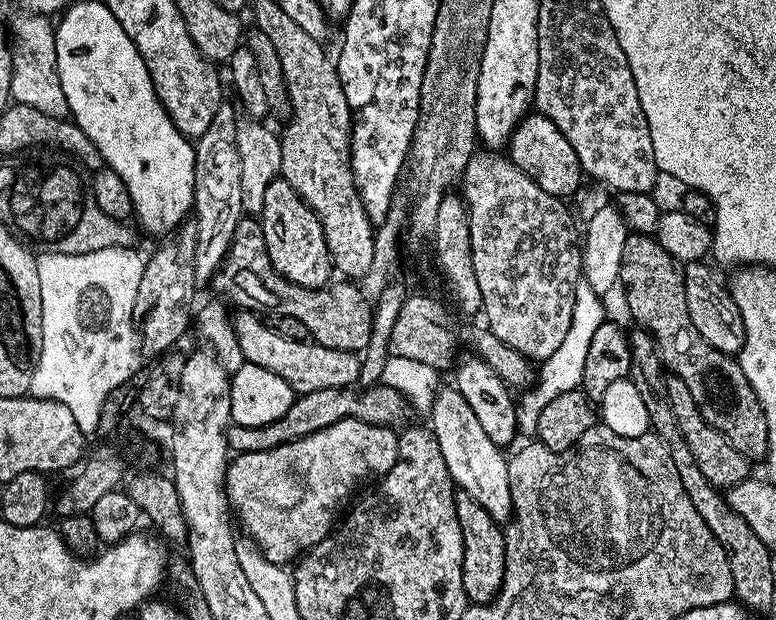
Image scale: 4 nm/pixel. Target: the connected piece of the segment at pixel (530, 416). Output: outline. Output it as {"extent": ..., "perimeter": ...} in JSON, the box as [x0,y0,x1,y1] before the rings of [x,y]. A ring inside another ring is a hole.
{"extent":[516,278,606,433],"perimeter":[[[583,278],[576,284],[574,294],[574,314],[570,318],[570,330],[566,330],[566,338],[562,338],[562,346],[550,354],[539,365],[538,375],[531,388],[519,397],[516,405],[516,426],[521,433],[535,433],[538,426],[538,418],[542,409],[549,404],[558,394],[566,394],[566,390],[574,390],[582,385],[582,366],[586,366],[586,350],[590,350],[590,342],[597,332],[598,326],[606,322],[604,316],[604,304],[601,293],[594,291]]]}

